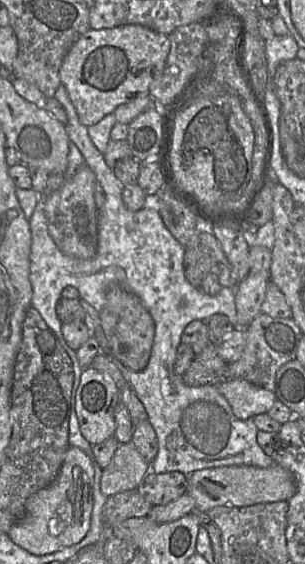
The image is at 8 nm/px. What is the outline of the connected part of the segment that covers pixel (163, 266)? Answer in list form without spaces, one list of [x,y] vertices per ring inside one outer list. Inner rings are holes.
[[[63,85],[58,87],[54,97],[67,114],[65,127],[70,139],[68,165],[62,175],[49,174],[47,187],[39,195],[35,210],[29,218],[32,306],[57,336],[66,342],[61,330],[62,322],[56,313],[57,303],[65,287],[72,286],[78,290],[78,299],[87,313],[85,324],[92,336],[95,327],[100,324],[99,312],[106,304],[106,287],[109,284],[116,284],[141,299],[155,325],[154,342],[147,367],[136,372],[125,367],[115,357],[109,358],[136,393],[147,413],[147,421],[155,430],[158,452],[150,463],[150,472],[180,472],[185,475],[217,467],[271,466],[273,459],[258,444],[259,430],[253,420],[238,419],[217,386],[189,387],[174,368],[183,331],[192,321],[206,321],[215,314],[221,314],[236,326],[235,289],[222,287],[217,295],[210,296],[191,285],[184,274],[184,246],[166,228],[159,212],[155,208],[145,207],[131,211],[124,205],[122,194],[125,185],[117,178],[103,156],[111,140],[112,127],[117,122],[115,114],[110,113],[97,124],[87,127],[80,122]],[[85,164],[94,172],[101,187],[97,183],[94,194],[98,209],[97,253],[92,259],[81,260],[67,256],[58,249],[49,234],[44,207],[46,197],[71,179]]]

